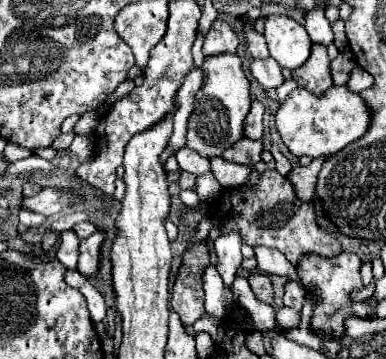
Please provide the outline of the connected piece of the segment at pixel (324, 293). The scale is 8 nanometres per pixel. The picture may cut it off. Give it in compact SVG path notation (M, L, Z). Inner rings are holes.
M311 252L311 256L303 256L303 260L297 264L297 274L301 278L301 284L307 290L307 294L311 294L311 298L315 300L311 330L317 336L341 338L345 334L345 320L355 316L355 312L351 308L351 304L353 304L351 292L365 288L361 282L359 268L361 268L359 256L349 254L349 252L343 252L335 258L323 258L323 256L315 256Z

